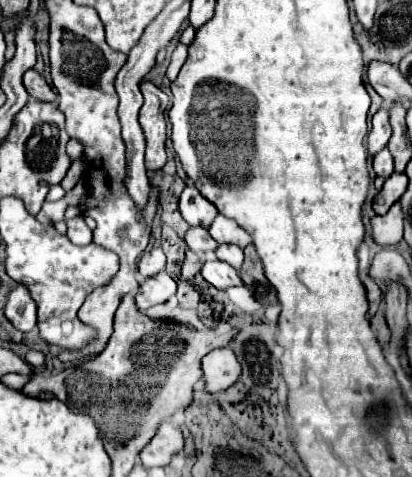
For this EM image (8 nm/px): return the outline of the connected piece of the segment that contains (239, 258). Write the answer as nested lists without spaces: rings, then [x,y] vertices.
[[[220,245],[218,251],[216,251],[216,257],[220,261],[226,261],[228,265],[232,265],[234,269],[240,269],[242,267],[242,261],[244,261],[244,253],[240,247],[234,247],[234,245]]]

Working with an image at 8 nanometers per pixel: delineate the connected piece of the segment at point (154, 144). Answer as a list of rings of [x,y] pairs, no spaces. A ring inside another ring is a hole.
[[[142,81],[140,91],[144,95],[144,105],[140,109],[140,127],[146,137],[146,169],[158,171],[166,163],[166,117],[168,95],[158,89],[152,81]]]

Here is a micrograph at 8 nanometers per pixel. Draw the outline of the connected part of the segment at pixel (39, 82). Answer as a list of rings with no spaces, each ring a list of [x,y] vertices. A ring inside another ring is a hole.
[[[28,69],[26,73],[24,73],[24,87],[26,87],[26,91],[34,97],[34,99],[40,99],[40,101],[56,101],[58,99],[58,95],[48,87],[48,83],[46,83],[46,79],[36,71],[36,69]]]

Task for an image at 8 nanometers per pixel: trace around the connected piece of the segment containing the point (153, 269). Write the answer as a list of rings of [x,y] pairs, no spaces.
[[[156,245],[156,247],[152,247],[150,251],[146,251],[146,253],[142,255],[142,259],[140,259],[140,263],[138,263],[138,271],[140,271],[142,277],[152,277],[152,275],[160,273],[160,271],[164,269],[164,265],[166,265],[166,255],[164,255],[164,251]]]

